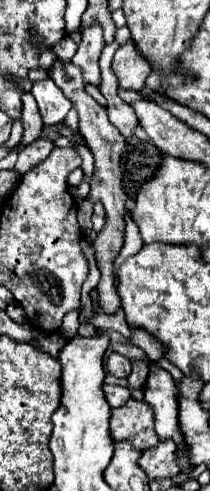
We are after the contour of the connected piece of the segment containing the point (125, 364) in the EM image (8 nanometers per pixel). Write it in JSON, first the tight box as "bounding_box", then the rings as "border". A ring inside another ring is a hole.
{"bounding_box":[107,353,131,377],"border":[[[111,353],[107,359],[107,371],[115,377],[127,377],[131,371],[131,361],[119,353]]]}

